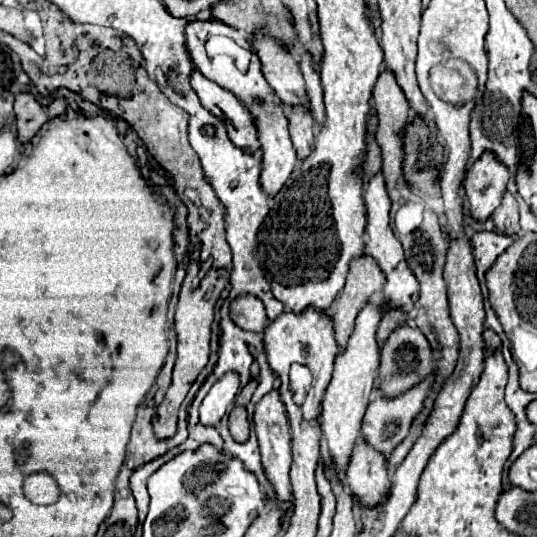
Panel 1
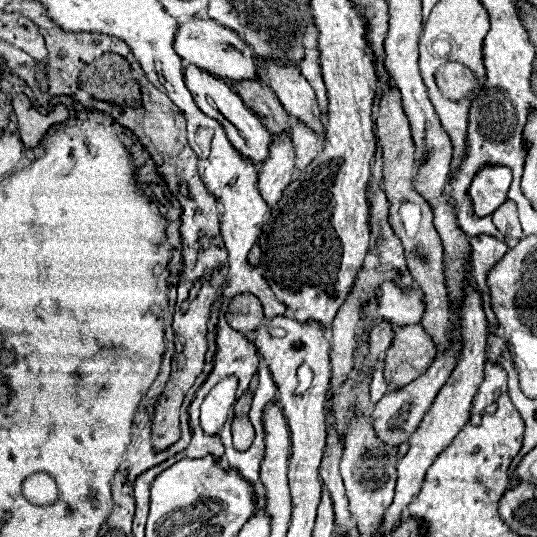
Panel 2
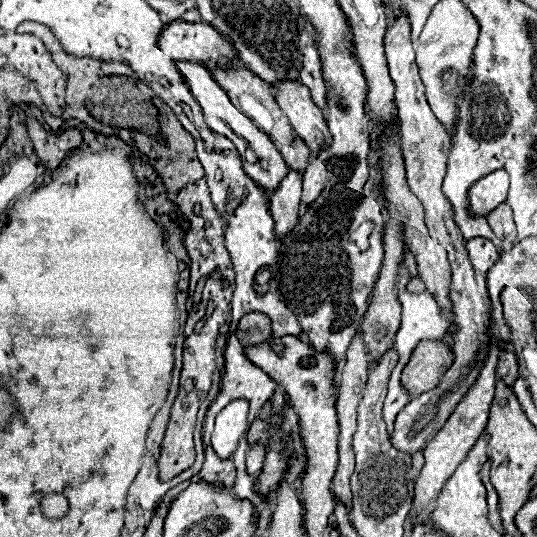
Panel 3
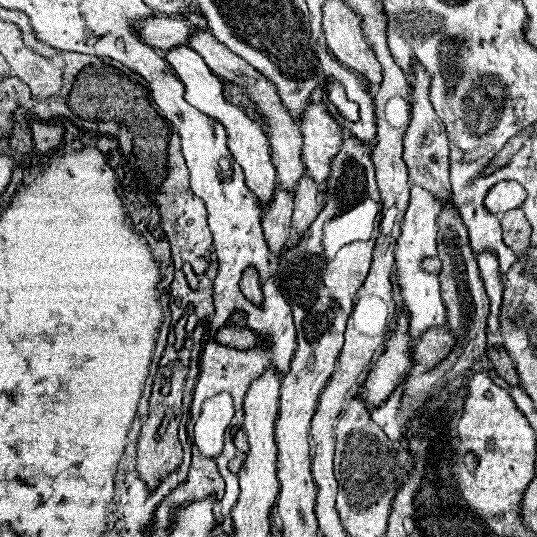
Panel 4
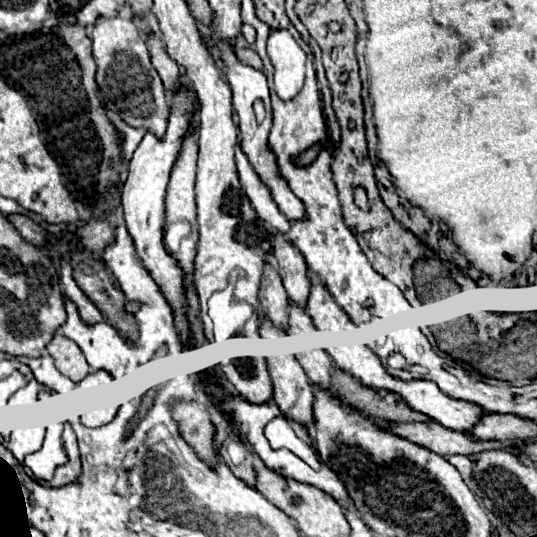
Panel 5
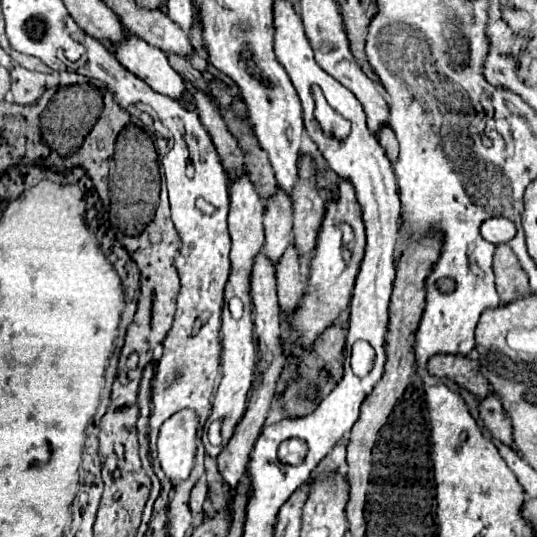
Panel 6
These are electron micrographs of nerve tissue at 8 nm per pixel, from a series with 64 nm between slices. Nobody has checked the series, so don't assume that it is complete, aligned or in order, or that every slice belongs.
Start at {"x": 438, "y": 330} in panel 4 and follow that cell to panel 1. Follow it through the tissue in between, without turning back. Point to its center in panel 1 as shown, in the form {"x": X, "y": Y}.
{"x": 406, "y": 361}

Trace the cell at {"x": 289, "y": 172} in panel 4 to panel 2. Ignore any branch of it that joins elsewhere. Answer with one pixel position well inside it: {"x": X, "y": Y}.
{"x": 257, "y": 96}

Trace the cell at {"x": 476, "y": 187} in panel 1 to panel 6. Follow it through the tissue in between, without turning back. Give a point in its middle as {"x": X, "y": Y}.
{"x": 497, "y": 230}

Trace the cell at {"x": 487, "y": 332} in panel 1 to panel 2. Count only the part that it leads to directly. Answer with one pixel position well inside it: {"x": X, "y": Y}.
{"x": 496, "y": 344}

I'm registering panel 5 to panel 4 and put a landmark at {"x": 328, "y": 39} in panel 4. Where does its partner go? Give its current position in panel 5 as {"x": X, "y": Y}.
{"x": 327, "y": 499}

